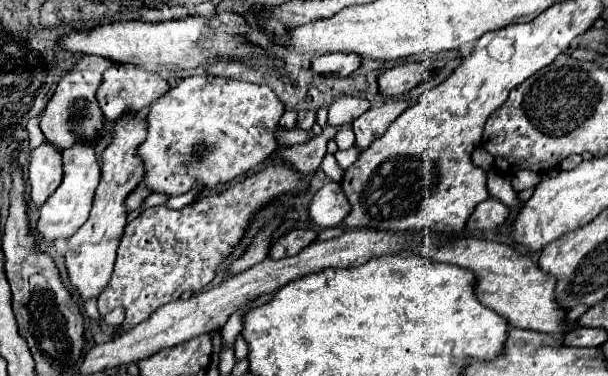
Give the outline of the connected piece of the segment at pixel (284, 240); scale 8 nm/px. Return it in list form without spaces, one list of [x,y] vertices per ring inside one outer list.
[[[292,230],[284,236],[280,236],[268,250],[268,258],[282,260],[288,256],[296,256],[300,250],[304,250],[308,244],[312,244],[316,238],[314,230]]]

